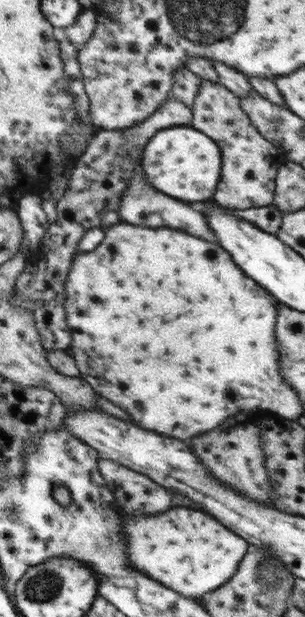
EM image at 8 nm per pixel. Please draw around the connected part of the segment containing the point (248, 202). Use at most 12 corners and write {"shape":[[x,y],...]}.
{"shape":[[202,80],[189,126],[214,139],[228,210],[273,204],[279,150],[241,98]]}

